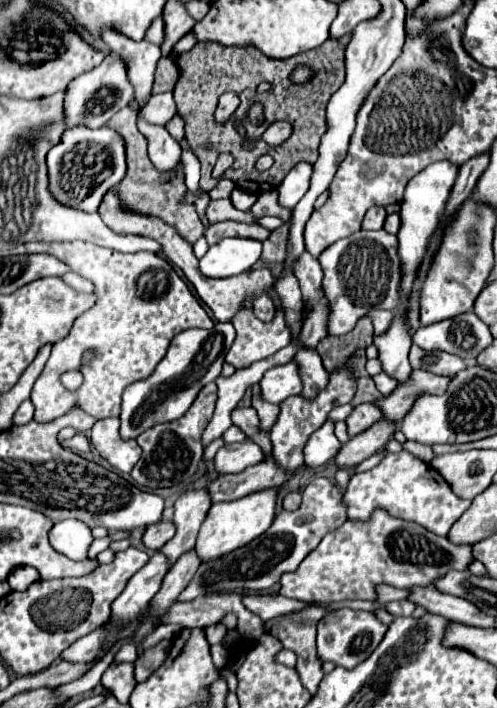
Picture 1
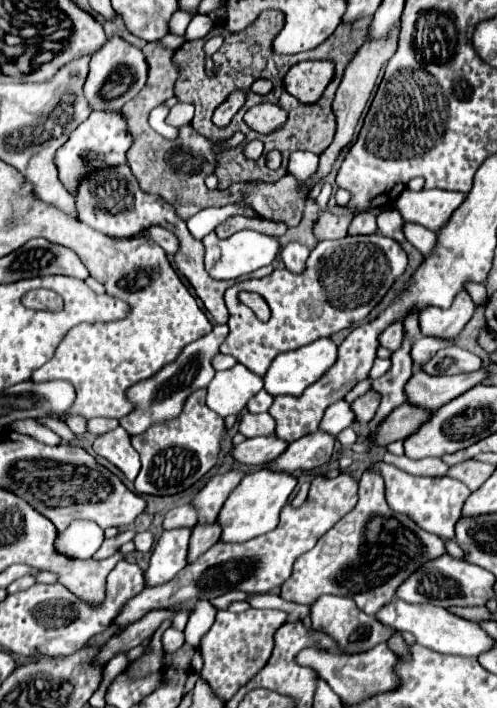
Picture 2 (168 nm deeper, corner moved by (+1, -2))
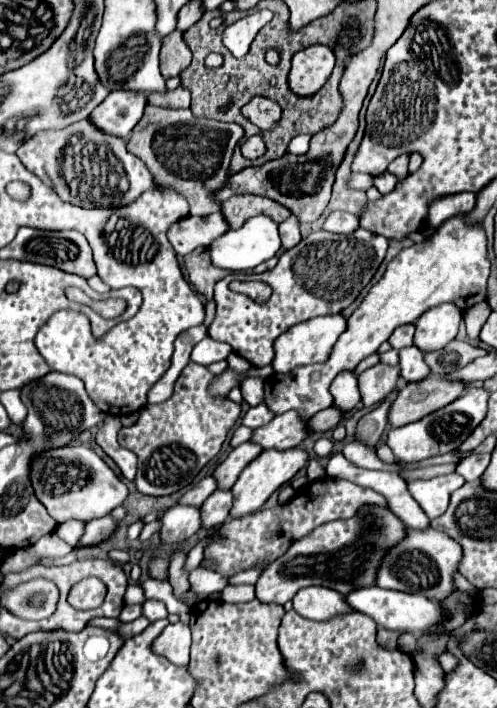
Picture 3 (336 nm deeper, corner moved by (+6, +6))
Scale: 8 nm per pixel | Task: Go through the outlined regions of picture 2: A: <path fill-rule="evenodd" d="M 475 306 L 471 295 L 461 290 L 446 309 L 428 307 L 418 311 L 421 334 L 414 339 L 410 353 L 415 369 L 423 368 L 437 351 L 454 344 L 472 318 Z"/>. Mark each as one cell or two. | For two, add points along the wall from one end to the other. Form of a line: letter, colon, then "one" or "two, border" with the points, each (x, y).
A: two, border (420, 335), (437, 337), (453, 340)

